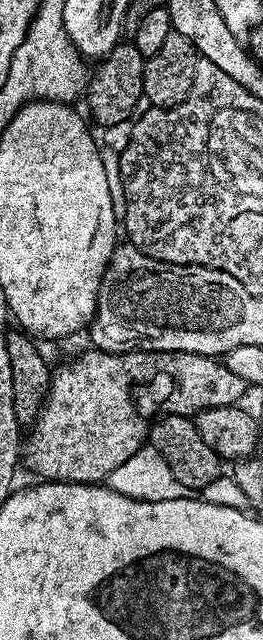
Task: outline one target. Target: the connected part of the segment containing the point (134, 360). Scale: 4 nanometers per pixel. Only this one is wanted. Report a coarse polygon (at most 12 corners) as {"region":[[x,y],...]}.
{"region":[[101,351],[55,367],[21,463],[102,484],[153,421],[238,404],[226,362]]}

